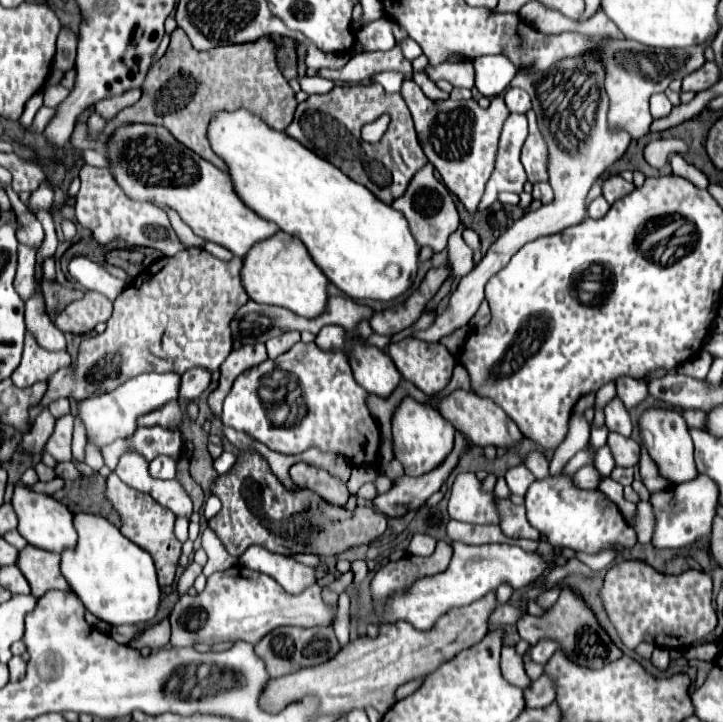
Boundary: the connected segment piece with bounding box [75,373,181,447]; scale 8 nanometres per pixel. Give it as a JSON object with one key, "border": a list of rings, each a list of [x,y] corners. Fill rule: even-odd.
{"border":[[[143,373],[139,377],[125,381],[115,391],[79,401],[75,417],[83,421],[87,441],[93,443],[95,447],[111,445],[117,439],[129,439],[129,437],[133,437],[133,433],[137,429],[137,419],[141,415],[159,409],[163,403],[167,403],[171,399],[177,399],[179,381],[181,381],[181,377],[175,373]]]}

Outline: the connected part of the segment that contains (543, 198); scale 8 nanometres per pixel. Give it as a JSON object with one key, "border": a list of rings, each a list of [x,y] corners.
{"border":[[[535,183],[533,185],[533,199],[539,199],[541,203],[553,201],[553,189],[549,183]]]}

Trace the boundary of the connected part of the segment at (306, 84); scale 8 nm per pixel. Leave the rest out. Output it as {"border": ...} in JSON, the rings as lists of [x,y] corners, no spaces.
{"border":[[[299,77],[299,85],[307,95],[315,95],[315,93],[327,93],[335,87],[333,81],[329,79],[321,79],[321,77]]]}

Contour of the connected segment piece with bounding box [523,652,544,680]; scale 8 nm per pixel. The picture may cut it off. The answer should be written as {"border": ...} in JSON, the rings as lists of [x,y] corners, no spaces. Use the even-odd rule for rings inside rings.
{"border":[[[528,652],[523,655],[523,661],[525,671],[531,680],[537,680],[544,673],[543,666],[532,661]]]}

